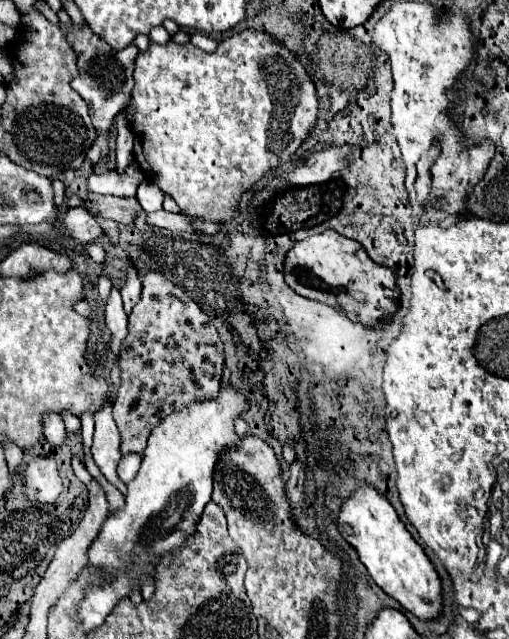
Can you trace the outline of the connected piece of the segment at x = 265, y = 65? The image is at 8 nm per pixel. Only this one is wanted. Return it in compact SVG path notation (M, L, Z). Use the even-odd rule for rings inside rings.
M246 29L242 33L232 35L230 39L224 39L214 53L204 53L198 47L194 47L192 43L188 43L188 45L176 45L174 41L170 41L168 45L152 43L146 53L140 53L136 57L134 81L136 81L134 91L132 91L134 115L132 115L130 131L134 135L134 159L136 159L138 167L142 169L142 173L146 175L148 181L156 183L166 195L170 195L178 203L182 213L186 213L192 219L212 221L212 223L226 223L226 221L234 219L234 215L240 211L238 205L240 205L242 193L248 191L254 183L258 183L268 171L278 169L282 163L286 163L294 157L298 147L306 141L306 137L314 129L316 119L318 119L318 109L320 109L320 101L316 97L316 87L314 87L310 75L306 73L304 65L298 61L298 57L292 55L284 45L280 45L276 39L272 39L264 31L254 31L254 29Z

